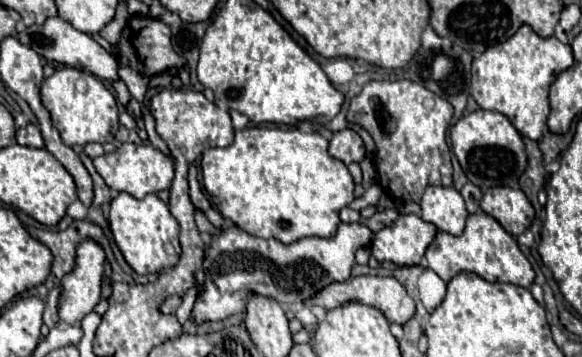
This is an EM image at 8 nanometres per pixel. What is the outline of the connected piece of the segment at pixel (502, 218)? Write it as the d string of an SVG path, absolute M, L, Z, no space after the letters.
M490 187L480 201L480 209L494 217L514 237L518 237L534 219L528 197L520 189L510 187Z

